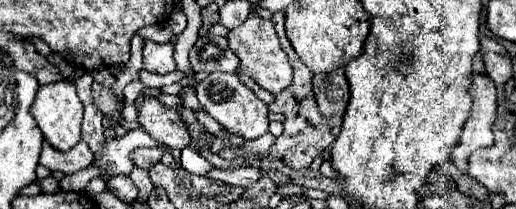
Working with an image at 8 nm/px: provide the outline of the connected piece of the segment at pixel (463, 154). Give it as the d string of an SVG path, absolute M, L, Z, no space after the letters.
M485 74L473 76L471 96L473 96L471 116L463 128L459 146L453 150L453 162L461 172L467 172L467 158L473 150L493 144L491 126L497 116L497 112L495 112L497 110L497 92L495 92L495 84L489 76L485 76Z

